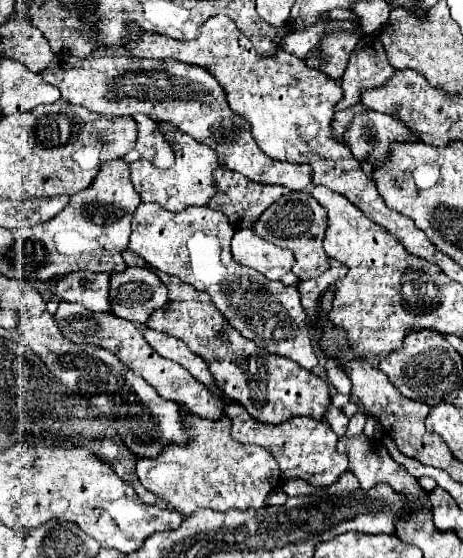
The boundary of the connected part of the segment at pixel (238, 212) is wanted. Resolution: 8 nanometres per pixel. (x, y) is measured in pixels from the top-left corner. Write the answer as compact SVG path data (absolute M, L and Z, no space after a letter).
M218 168L212 176L216 194L208 206L226 214L234 228L252 228L254 220L284 194L282 186L254 184L228 168Z

